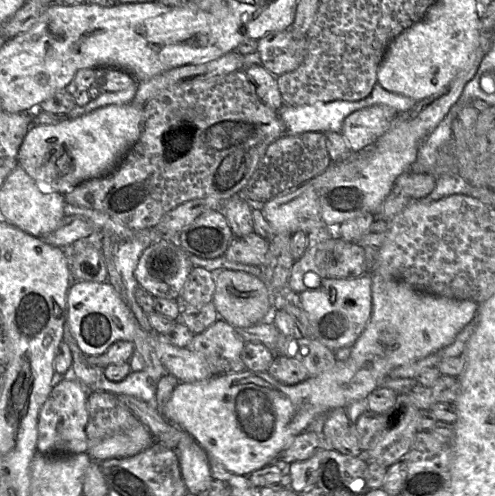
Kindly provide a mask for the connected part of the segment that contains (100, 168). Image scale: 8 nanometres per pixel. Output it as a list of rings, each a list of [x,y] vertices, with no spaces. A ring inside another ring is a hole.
[[[132,103],[111,104],[55,125],[33,124],[18,151],[17,162],[39,184],[66,194],[80,183],[110,174],[138,141],[144,111]]]

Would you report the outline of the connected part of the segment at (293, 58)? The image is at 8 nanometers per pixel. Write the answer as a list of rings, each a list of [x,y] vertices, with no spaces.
[[[290,30],[273,32],[258,39],[262,65],[275,77],[297,69],[306,53],[306,39],[296,39]]]

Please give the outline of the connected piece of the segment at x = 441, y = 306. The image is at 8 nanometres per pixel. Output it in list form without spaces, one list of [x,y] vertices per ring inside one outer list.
[[[368,273],[372,282],[372,312],[370,320],[364,328],[362,334],[357,339],[356,343],[351,348],[350,357],[344,362],[336,362],[335,365],[328,371],[315,377],[308,377],[306,380],[294,385],[285,385],[274,379],[267,371],[251,371],[245,369],[241,372],[219,374],[211,376],[206,380],[196,382],[181,382],[177,384],[172,392],[168,402],[163,407],[162,415],[173,424],[189,433],[194,440],[206,451],[209,457],[219,461],[228,471],[239,474],[248,475],[254,470],[262,468],[273,462],[277,455],[283,450],[285,445],[289,445],[295,436],[309,428],[311,422],[317,415],[330,412],[334,408],[346,408],[350,403],[357,400],[364,400],[367,396],[376,390],[389,377],[389,373],[396,367],[414,361],[416,359],[426,357],[437,350],[450,345],[457,335],[475,319],[478,314],[478,304],[472,300],[458,300],[436,296],[419,289],[416,289],[402,281],[385,279],[377,273]]]

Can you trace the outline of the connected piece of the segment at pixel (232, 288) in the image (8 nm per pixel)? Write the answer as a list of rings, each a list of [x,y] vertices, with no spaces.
[[[221,270],[215,274],[215,291],[212,300],[218,316],[235,328],[250,327],[260,322],[273,322],[275,307],[271,305],[271,296],[264,282],[253,274],[244,271]]]

